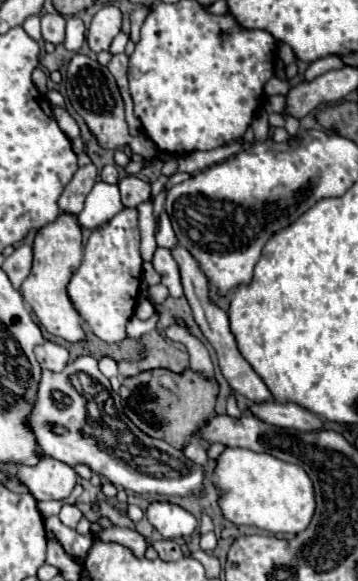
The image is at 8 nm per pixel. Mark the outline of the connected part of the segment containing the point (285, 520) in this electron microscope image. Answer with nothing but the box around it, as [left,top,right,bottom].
[215,447,315,533]

